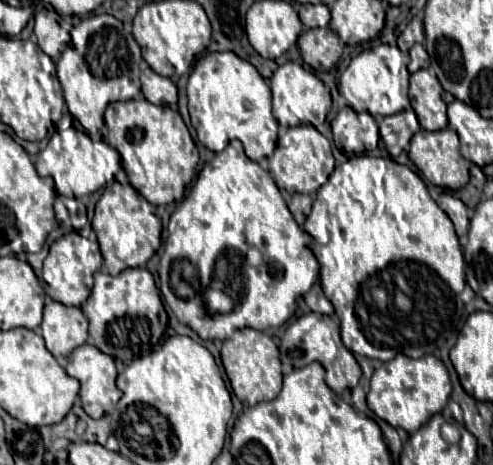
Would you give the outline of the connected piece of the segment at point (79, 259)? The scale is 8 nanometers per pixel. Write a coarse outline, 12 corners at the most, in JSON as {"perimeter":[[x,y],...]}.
{"perimeter":[[69,232],[43,262],[47,296],[83,306],[93,274],[99,246]]}

